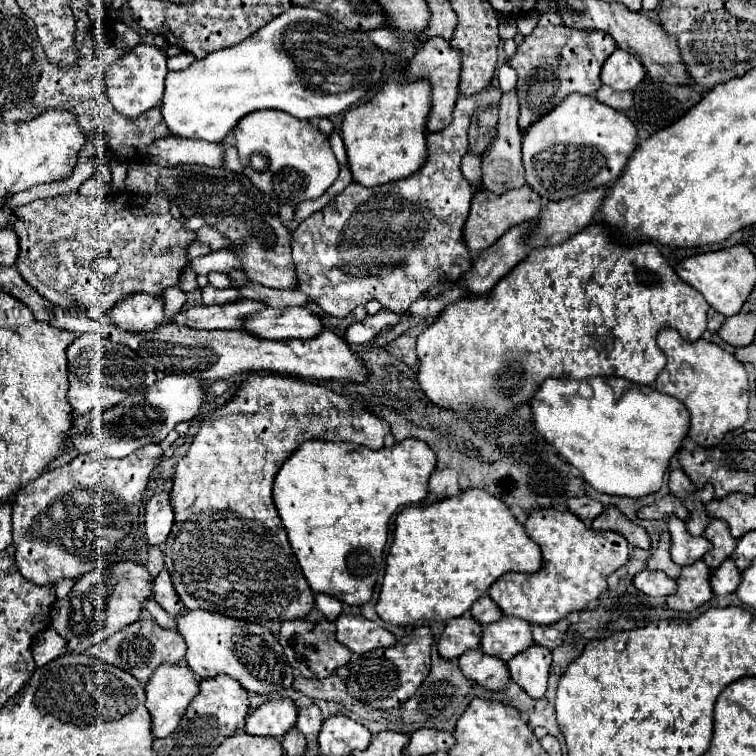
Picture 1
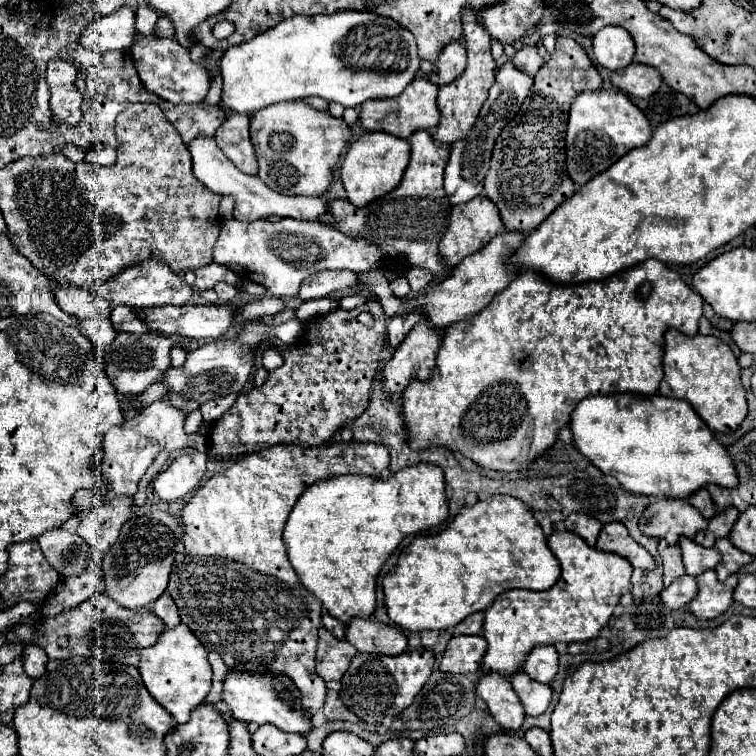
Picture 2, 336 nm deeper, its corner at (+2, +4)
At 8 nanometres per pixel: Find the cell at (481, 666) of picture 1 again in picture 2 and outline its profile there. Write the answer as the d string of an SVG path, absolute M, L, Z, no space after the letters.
M495 671L481 673L475 689L477 689L477 695L487 703L489 713L495 717L495 721L501 727L511 729L511 731L521 727L525 711L507 677Z

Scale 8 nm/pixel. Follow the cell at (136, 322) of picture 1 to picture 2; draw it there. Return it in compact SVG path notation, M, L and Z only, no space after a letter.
M149 259L149 263L141 263L141 267L129 267L129 271L117 275L117 279L111 279L109 283L91 287L91 293L107 299L111 307L117 307L117 305L163 307L163 305L185 305L193 295L193 289L179 275L173 275L169 267L165 267L163 263L155 263L155 259Z

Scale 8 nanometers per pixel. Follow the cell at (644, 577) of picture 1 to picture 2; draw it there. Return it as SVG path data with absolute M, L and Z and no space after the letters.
M685 575L685 577L681 577L681 579L675 579L669 587L661 589L659 599L663 601L665 607L669 607L669 609L679 609L679 607L687 605L695 595L697 595L695 577Z

